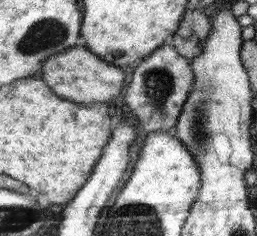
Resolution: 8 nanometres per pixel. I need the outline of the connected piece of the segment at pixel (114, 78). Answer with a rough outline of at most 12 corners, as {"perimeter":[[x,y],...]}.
{"perimeter":[[86,46],[48,58],[40,78],[85,105],[116,98],[122,67]]}

